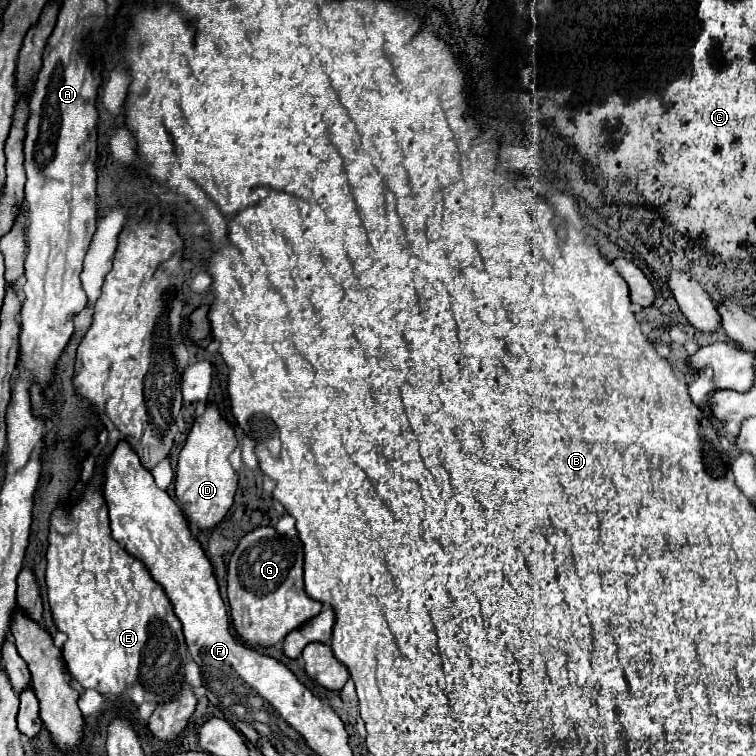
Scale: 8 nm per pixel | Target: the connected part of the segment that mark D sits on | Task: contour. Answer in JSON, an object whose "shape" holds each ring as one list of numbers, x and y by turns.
{"shape":[[208,402,194,420,176,468,176,498,180,506,188,506,186,516,194,532,212,528,222,522,228,508,232,506,238,488,238,476,230,464,230,454,234,448,234,428,226,420,222,420,218,406,214,402]]}

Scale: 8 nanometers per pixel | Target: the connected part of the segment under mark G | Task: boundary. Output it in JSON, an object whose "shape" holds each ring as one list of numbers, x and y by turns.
{"shape":[[258,526,252,532,248,532,236,546,236,550,230,556,228,564,228,602,232,612,232,622,238,638,248,646,274,646,276,642,284,640,286,634,290,634,294,628,308,622,312,616,320,614,322,604,308,598,304,592,302,582,302,544,298,538,284,538,276,532,272,526]]}

